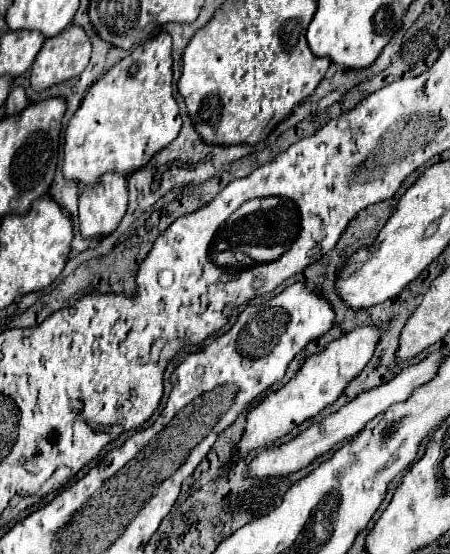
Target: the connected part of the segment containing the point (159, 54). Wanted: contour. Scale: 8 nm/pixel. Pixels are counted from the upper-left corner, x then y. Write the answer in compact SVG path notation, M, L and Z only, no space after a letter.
M160 32L134 48L86 92L64 134L64 178L90 188L106 172L128 176L166 148L180 128L182 118L172 94L172 38Z

